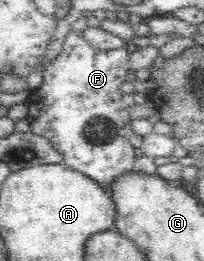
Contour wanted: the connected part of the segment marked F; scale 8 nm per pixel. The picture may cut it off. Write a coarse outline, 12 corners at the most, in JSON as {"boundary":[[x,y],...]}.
{"boundary":[[70,30],[26,99],[61,164],[134,172],[125,48]]}

